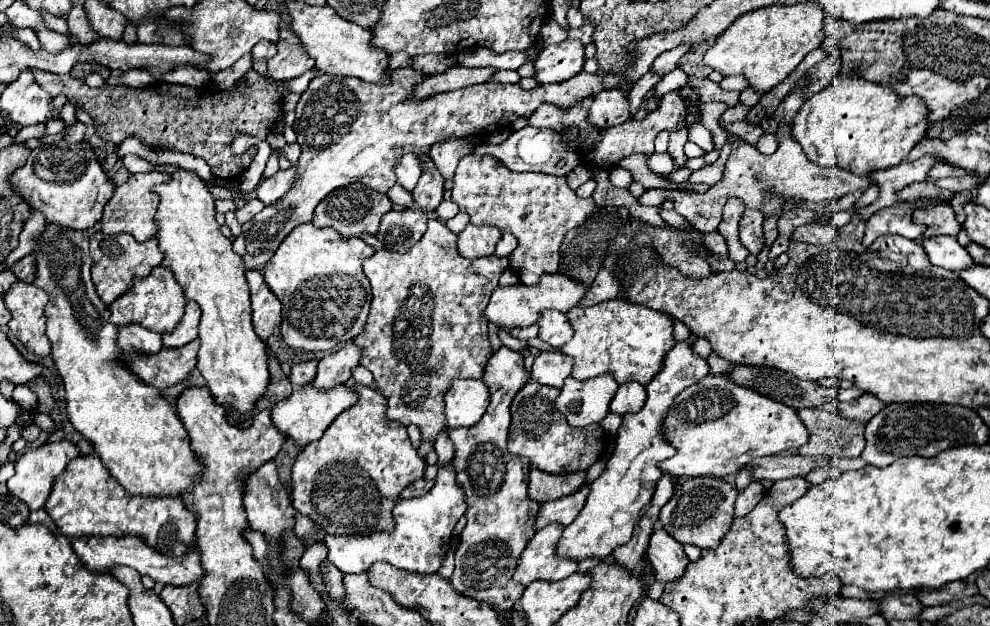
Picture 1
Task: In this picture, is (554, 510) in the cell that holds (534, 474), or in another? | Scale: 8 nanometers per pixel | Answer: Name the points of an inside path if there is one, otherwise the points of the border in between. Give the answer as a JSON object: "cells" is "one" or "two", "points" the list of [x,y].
{"cells":"two","points":[[542,504],[544,502],[549,502],[552,500],[557,500],[569,496],[571,495],[571,493],[576,493],[577,489],[580,489],[586,482]]}

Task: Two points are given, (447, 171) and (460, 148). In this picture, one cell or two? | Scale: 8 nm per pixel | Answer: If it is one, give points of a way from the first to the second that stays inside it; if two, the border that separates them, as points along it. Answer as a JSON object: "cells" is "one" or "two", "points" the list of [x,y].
{"cells":"one","points":[[452,160]]}

